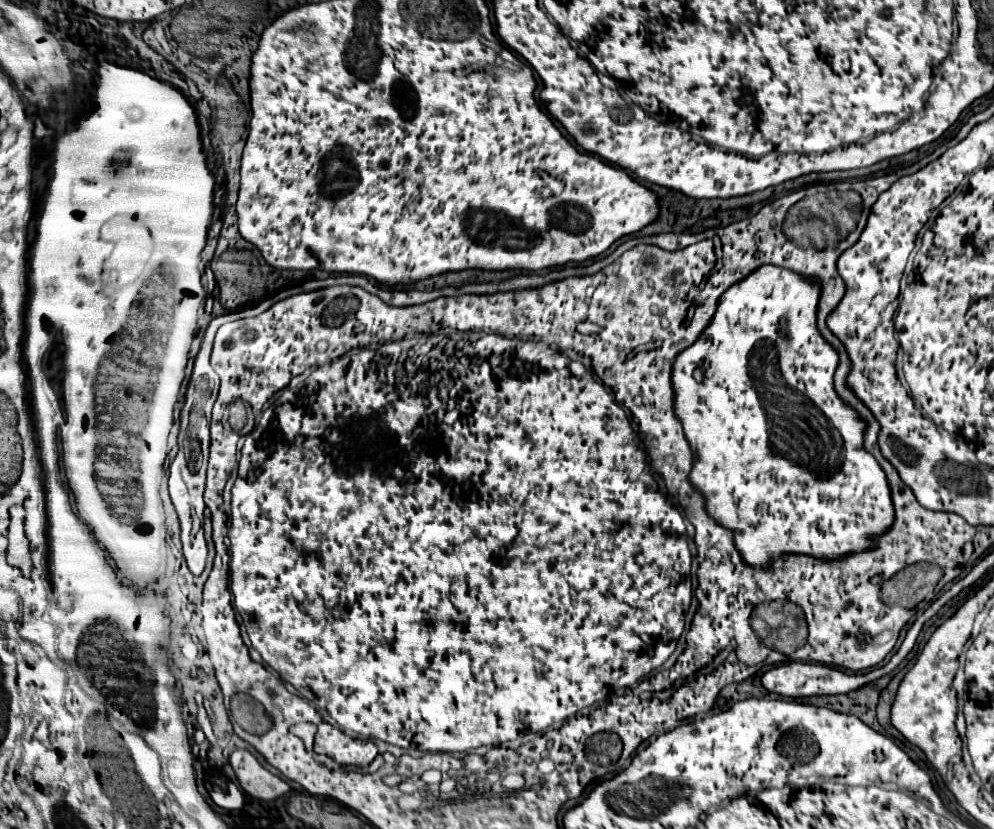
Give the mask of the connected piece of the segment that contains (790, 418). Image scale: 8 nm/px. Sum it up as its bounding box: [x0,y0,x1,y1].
[672,264,894,568]

